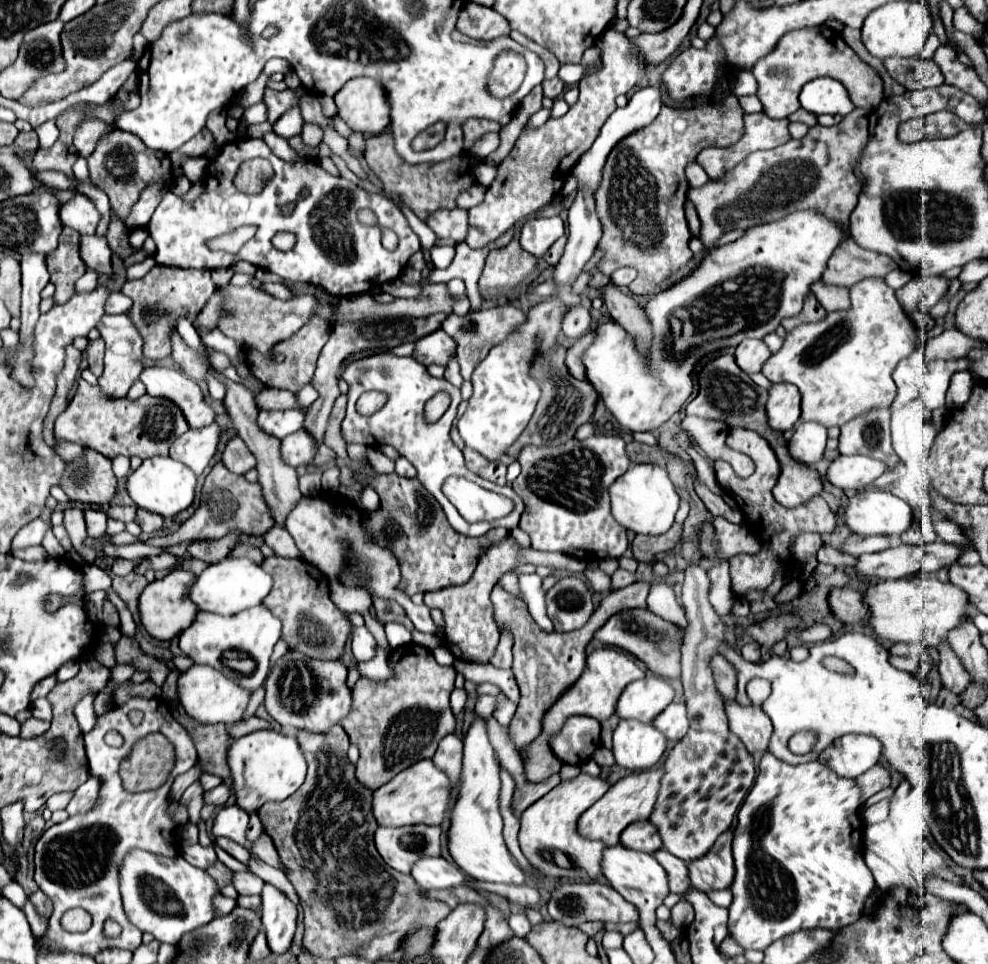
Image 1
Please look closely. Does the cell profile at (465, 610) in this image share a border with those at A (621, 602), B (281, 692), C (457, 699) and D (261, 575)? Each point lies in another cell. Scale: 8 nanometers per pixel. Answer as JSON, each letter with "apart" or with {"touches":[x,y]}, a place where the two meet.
{"A":{"touches":[493,606]},"B":"apart","C":"apart","D":"apart"}

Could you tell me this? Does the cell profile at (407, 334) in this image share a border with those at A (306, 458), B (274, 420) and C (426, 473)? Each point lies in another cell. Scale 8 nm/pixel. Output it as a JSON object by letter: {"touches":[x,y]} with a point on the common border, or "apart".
{"A":{"touches":[312,434]},"B":{"touches":[304,418]},"C":{"touches":[342,368]}}

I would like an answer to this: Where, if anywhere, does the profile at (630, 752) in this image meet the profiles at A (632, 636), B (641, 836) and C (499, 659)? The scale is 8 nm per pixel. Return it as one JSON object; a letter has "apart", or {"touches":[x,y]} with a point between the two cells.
{"A":"apart","B":"apart","C":"apart"}

